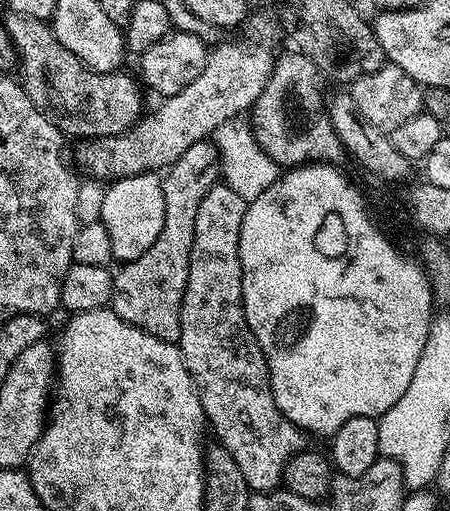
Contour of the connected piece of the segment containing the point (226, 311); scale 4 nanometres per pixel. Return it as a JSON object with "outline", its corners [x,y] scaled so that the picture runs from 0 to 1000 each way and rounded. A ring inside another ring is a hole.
{"outline":[[[482,360],[467,368],[467,376],[458,376],[458,384],[449,384],[449,399],[440,399],[440,423],[431,423],[431,477],[422,485],[422,517],[418,519],[418,554],[413,556],[413,571],[404,579],[404,603],[400,605],[400,695],[413,712],[413,728],[422,728],[422,736],[431,744],[431,759],[440,767],[440,783],[449,783],[449,798],[453,800],[453,816],[460,832],[480,847],[478,863],[487,871],[502,877],[502,885],[511,885],[511,892],[520,892],[520,908],[529,908],[538,932],[547,932],[547,947],[553,961],[593,963],[616,957],[624,949],[631,932],[631,912],[656,888],[678,879],[680,859],[678,843],[664,841],[644,822],[636,822],[636,814],[627,814],[627,806],[618,798],[618,791],[609,791],[609,775],[600,759],[600,744],[596,742],[596,706],[582,689],[582,681],[573,673],[573,658],[564,658],[564,650],[556,650],[556,634],[547,634],[547,618],[542,616],[542,589],[538,587],[538,524],[533,523],[533,495],[529,493],[529,477],[533,476],[533,448],[538,446],[538,431],[544,415],[551,413],[551,397],[538,384],[529,384],[529,376],[520,376],[520,368],[511,368],[502,360]]]}

